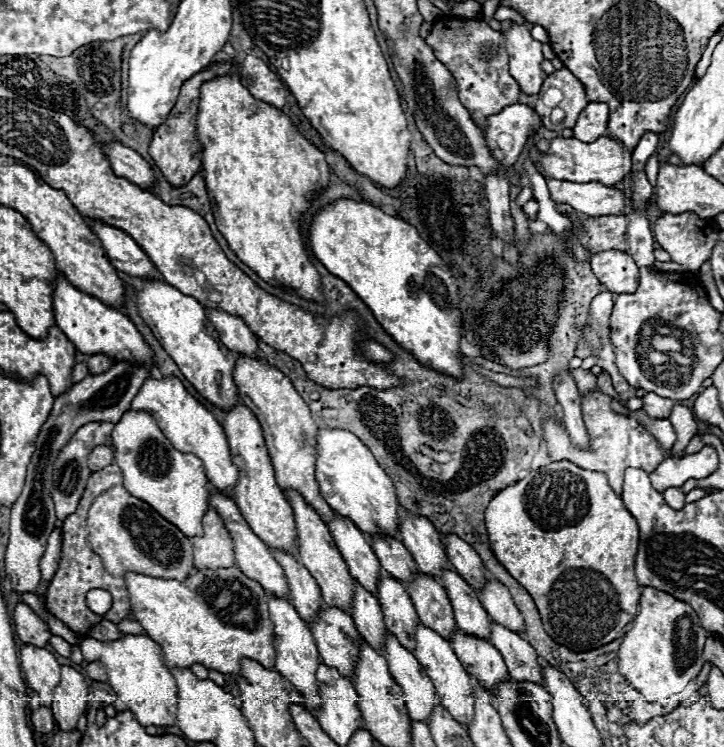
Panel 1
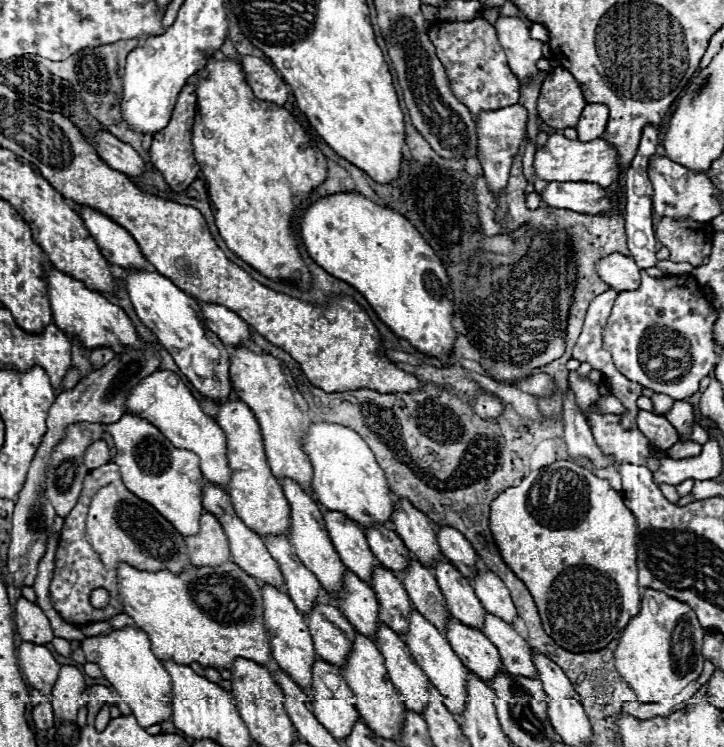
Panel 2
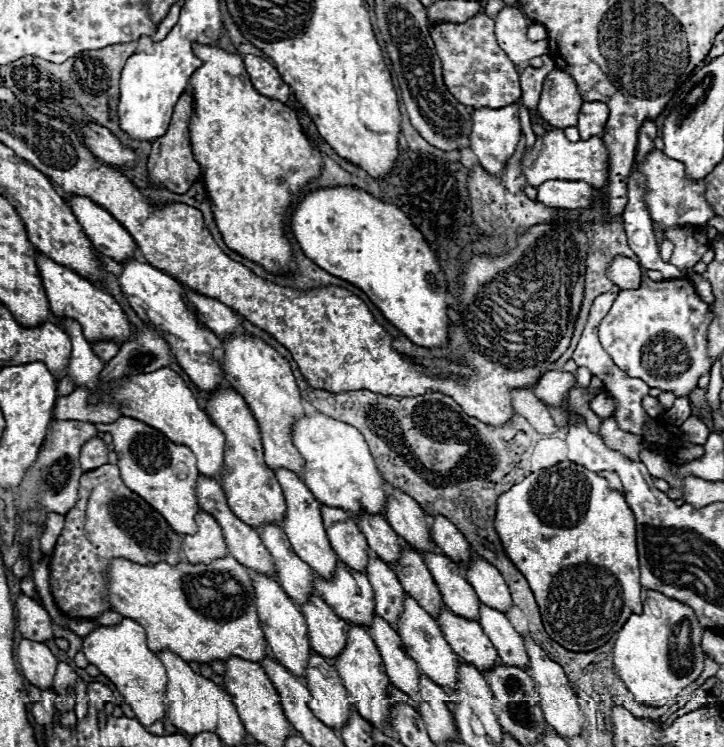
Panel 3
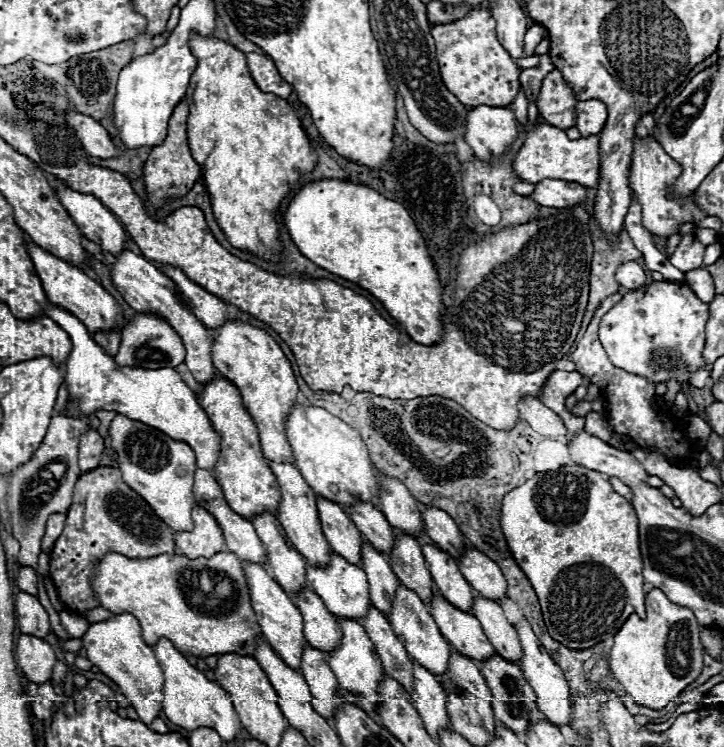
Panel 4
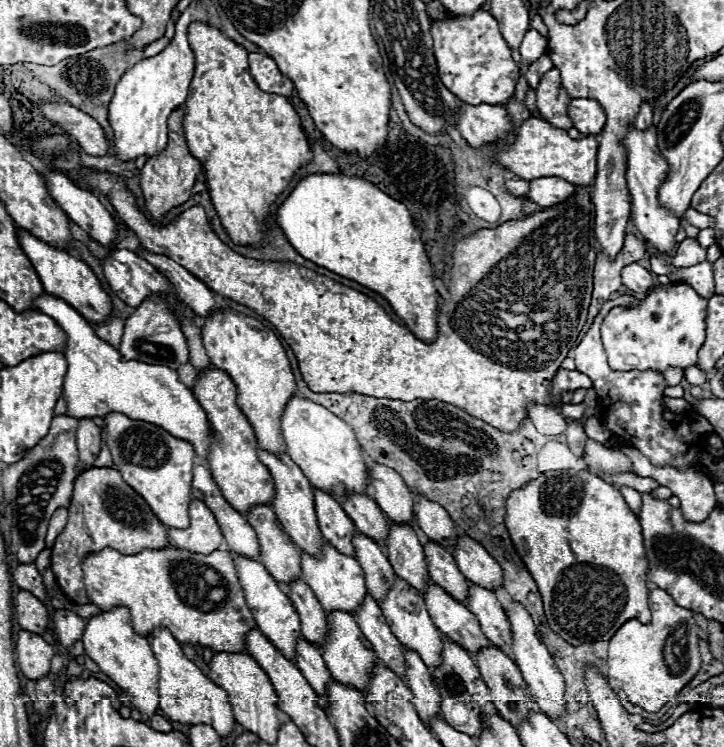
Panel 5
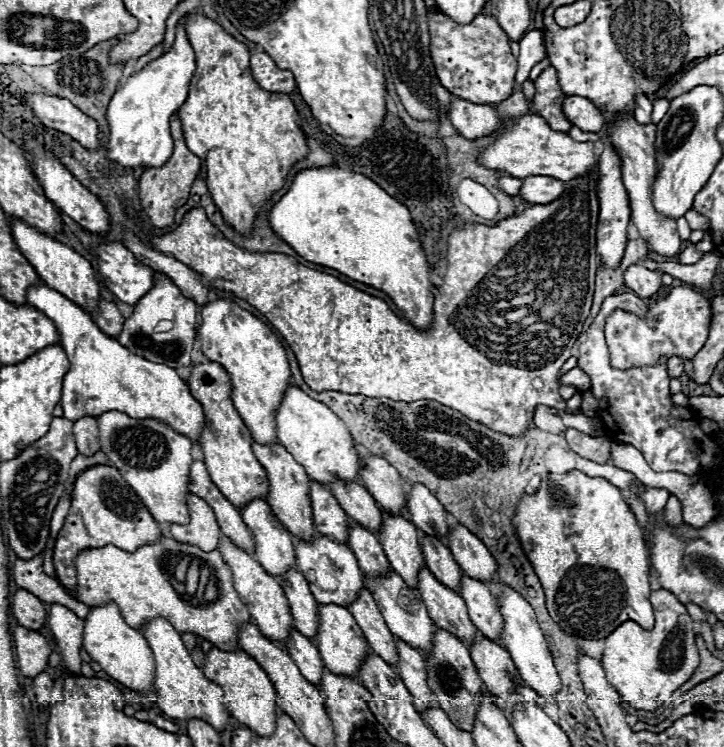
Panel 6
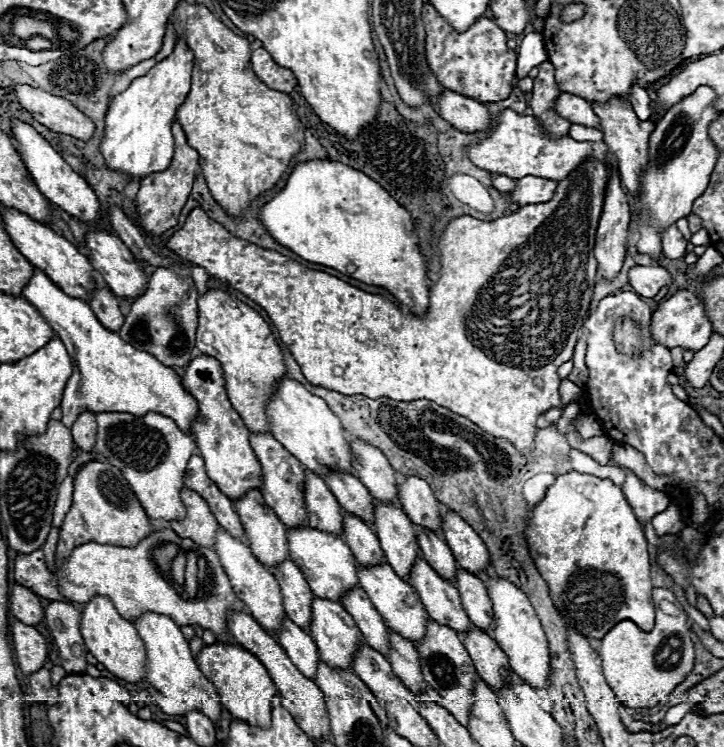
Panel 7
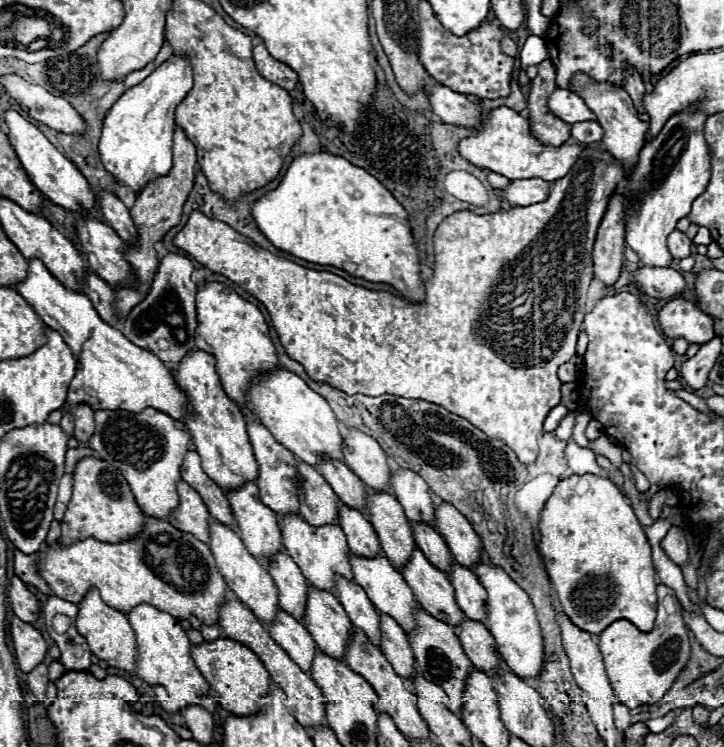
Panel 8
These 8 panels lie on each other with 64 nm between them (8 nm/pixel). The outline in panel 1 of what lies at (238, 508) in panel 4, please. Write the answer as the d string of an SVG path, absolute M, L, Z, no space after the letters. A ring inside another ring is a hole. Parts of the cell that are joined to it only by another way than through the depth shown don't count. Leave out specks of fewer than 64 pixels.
M240 404L240 406L226 412L222 426L228 436L232 460L240 468L240 480L232 492L232 498L238 504L242 516L246 518L246 522L254 530L254 534L260 536L270 548L280 548L284 552L296 554L298 544L296 544L294 512L292 512L292 506L286 500L284 492L276 484L272 460L268 456L264 434L262 434L262 428L260 428L256 416L246 406Z

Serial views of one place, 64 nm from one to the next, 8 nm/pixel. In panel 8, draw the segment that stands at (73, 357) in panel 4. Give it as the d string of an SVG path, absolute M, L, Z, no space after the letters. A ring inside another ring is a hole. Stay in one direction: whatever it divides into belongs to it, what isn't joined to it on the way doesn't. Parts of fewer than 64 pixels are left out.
M30 260L30 270L24 282L16 286L16 292L36 310L44 324L62 334L64 342L70 346L72 354L78 354L80 368L76 370L62 416L62 430L73 436L74 418L68 408L76 404L88 404L92 410L128 410L142 412L144 408L156 408L178 422L184 422L184 412L188 410L188 396L176 388L176 380L158 356L148 350L134 346L124 334L108 326L94 310L92 302L78 292L64 288L40 260Z

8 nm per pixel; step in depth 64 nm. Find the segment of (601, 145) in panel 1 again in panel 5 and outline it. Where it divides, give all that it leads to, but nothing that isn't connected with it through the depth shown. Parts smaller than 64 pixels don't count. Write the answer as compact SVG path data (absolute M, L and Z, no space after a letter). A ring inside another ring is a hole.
M528 118L520 126L520 130L510 140L506 140L504 146L496 150L494 158L522 180L556 176L576 186L592 186L596 178L596 152L598 152L596 136L574 140L568 136L566 130L554 128L540 118Z

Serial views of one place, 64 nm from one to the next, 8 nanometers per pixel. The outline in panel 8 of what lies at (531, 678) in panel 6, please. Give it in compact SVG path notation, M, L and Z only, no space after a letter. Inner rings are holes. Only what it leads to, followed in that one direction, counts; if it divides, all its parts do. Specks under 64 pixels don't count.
M480 562L472 568L472 572L480 578L482 586L488 592L488 622L486 628L494 636L500 654L504 656L506 664L516 672L520 678L538 678L544 668L544 640L540 632L540 624L536 620L534 606L528 594L498 566Z

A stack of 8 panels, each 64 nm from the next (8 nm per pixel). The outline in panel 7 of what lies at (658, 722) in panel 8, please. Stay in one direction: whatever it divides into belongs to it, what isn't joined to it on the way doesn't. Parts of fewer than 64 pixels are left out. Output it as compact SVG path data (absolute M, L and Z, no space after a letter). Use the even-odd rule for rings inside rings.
M682 702L682 704L676 704L676 706L672 706L668 712L666 712L666 718L662 720L666 726L672 726L672 724L678 724L682 718L684 718L684 714L686 712L692 712L692 706L690 704L686 704L686 702Z

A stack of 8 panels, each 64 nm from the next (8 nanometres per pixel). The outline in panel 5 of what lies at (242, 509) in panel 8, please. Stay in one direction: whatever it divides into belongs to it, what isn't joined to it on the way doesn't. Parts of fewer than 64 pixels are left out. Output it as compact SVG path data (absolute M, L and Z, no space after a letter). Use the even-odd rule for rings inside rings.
M254 506L246 512L246 520L254 526L260 542L258 560L266 566L266 570L274 576L274 580L290 584L302 578L300 552L294 542L286 536L276 514L268 506Z

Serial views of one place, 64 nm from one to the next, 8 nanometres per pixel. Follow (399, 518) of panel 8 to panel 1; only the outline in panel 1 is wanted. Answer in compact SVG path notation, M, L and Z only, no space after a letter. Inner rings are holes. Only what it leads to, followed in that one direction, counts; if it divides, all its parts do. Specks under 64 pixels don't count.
M420 572L416 580L406 586L414 602L414 608L420 616L420 622L428 624L428 628L432 628L446 640L452 640L458 626L456 626L452 604L448 600L446 590L432 576L424 572Z

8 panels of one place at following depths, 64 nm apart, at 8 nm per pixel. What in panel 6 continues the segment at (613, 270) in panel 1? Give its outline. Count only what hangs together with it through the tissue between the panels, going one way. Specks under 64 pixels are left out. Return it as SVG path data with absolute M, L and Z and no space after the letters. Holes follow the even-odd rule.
M632 264L630 268L624 270L624 284L632 292L636 292L640 298L654 296L662 284L660 278L662 278L662 274L648 270L644 266L638 266L638 264Z

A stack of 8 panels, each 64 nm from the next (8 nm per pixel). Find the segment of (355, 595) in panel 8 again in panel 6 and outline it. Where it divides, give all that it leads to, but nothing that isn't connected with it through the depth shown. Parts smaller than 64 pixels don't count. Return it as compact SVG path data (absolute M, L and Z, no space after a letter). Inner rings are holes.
M362 590L358 598L348 604L348 610L356 618L358 626L362 628L370 648L374 654L384 658L384 662L398 666L398 652L396 652L396 638L388 630L376 602L372 600L372 594L368 590Z

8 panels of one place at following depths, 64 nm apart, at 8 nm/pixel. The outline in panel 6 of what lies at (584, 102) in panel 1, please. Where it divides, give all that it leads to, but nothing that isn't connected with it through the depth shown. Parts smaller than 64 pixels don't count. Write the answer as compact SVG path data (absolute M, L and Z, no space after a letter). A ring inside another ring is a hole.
M546 68L534 82L536 86L536 94L532 100L532 108L538 116L542 116L552 130L558 132L568 132L572 128L572 124L568 122L568 118L562 112L562 102L564 102L564 92L558 84L558 72L556 68Z

